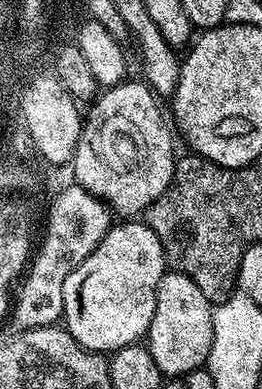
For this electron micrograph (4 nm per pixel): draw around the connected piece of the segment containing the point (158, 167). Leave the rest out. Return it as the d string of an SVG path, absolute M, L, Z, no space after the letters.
M125 79L121 81L119 85L105 88L103 92L95 98L94 104L91 106L93 109L90 110L89 113L87 110L86 120L84 121L84 130L80 133L80 143L76 148L76 156L73 157L70 162L70 170L72 169L73 175L76 176L73 177L75 184L82 186L86 192L97 197L99 201L103 201L113 214L119 215L119 213L121 213L121 215L124 216L121 218L124 219L132 219L137 215L143 214L148 206L155 203L156 200L168 190L168 185L172 182L172 175L176 172L178 153L175 153L175 151L172 150L172 133L168 130L168 125L164 122L164 113L160 110L160 105L156 101L159 101L157 94L153 93L151 88L140 79L137 79L137 81Z

